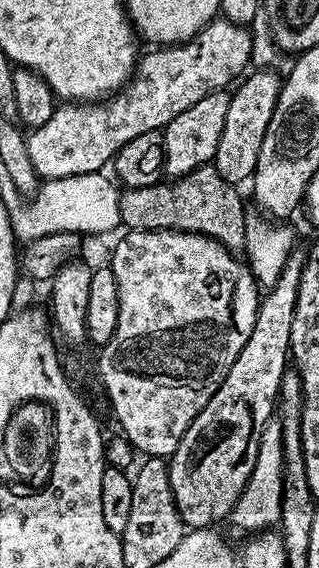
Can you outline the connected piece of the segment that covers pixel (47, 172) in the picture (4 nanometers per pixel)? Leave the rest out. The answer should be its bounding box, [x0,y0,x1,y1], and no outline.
[26,19,254,181]

